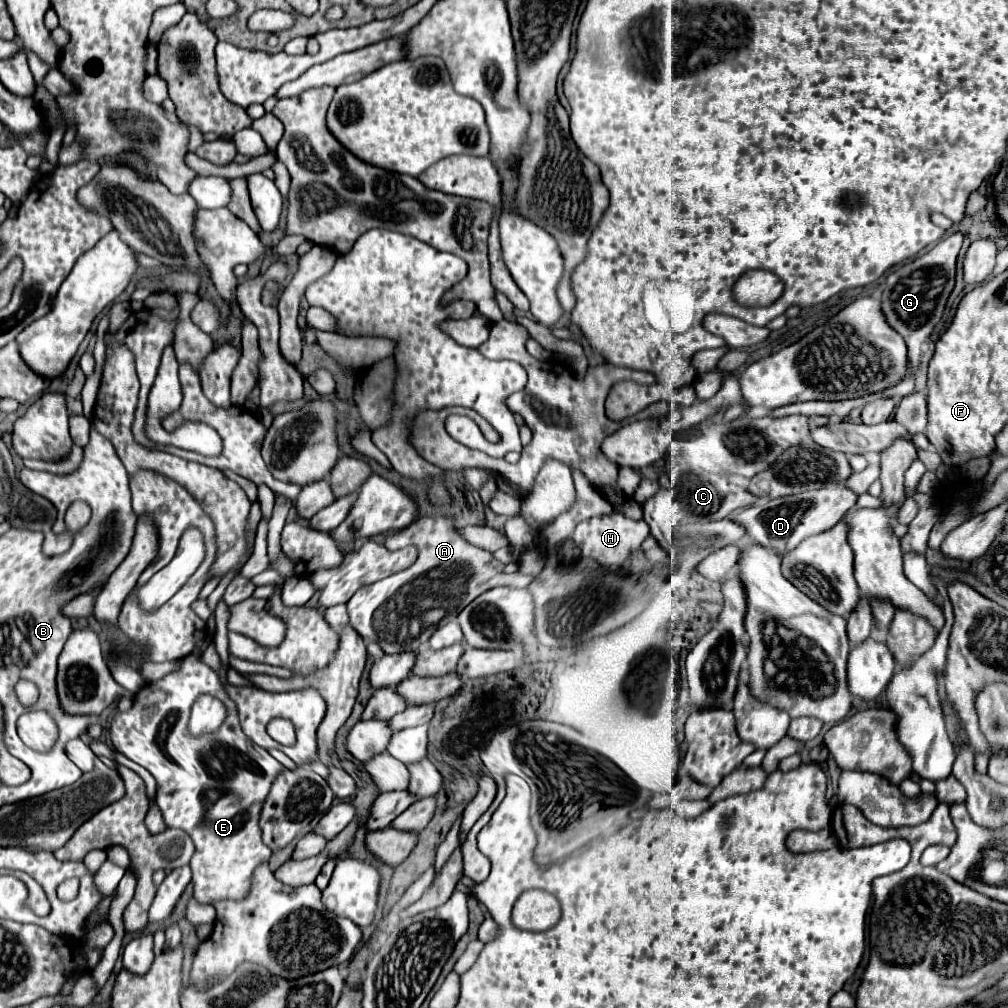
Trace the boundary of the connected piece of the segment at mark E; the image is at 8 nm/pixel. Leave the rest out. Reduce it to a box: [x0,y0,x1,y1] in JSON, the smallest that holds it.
[109,656,283,904]

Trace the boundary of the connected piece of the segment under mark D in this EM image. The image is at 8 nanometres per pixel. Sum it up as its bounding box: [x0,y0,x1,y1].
[729,484,857,554]

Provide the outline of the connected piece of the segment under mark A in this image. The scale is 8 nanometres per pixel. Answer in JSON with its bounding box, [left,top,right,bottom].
[347,516,533,654]

